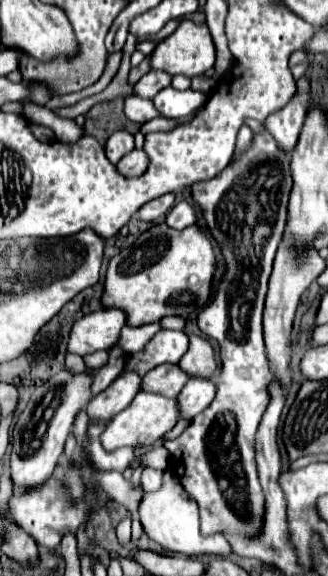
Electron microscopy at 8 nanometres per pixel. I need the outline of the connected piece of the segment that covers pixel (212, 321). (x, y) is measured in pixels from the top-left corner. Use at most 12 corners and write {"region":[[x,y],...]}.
{"region":[[265,131],[191,187],[227,261],[217,395],[165,443],[203,535],[257,537],[263,303],[291,191]]}

